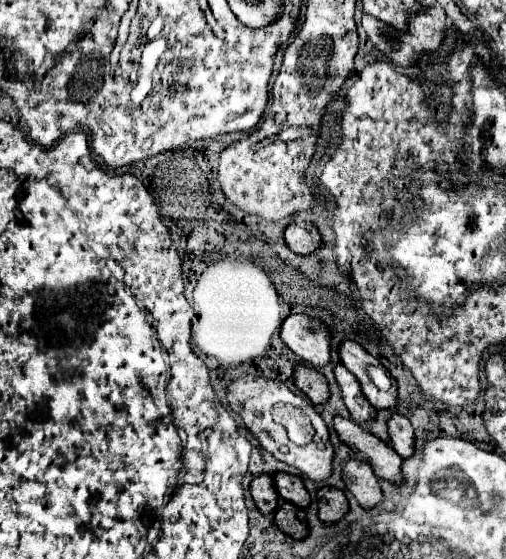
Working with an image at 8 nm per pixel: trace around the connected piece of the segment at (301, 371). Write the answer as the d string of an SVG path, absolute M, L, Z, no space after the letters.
M298 366L294 372L294 380L298 390L302 390L312 404L324 404L330 398L330 390L328 390L328 380L316 372L314 368L308 366Z

